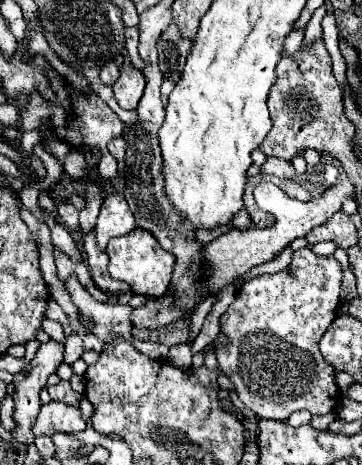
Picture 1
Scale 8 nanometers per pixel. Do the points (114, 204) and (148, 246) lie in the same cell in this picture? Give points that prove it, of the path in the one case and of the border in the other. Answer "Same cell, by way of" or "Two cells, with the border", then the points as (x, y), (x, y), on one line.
Two cells, with the border (106, 251), (108, 242), (112, 238), (118, 236), (125, 236), (126, 234), (132, 232), (134, 228), (137, 227)

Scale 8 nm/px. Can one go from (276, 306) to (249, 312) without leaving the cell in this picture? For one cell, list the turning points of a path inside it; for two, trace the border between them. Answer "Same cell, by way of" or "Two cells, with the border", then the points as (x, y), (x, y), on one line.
Same cell, by way of (263, 309)

